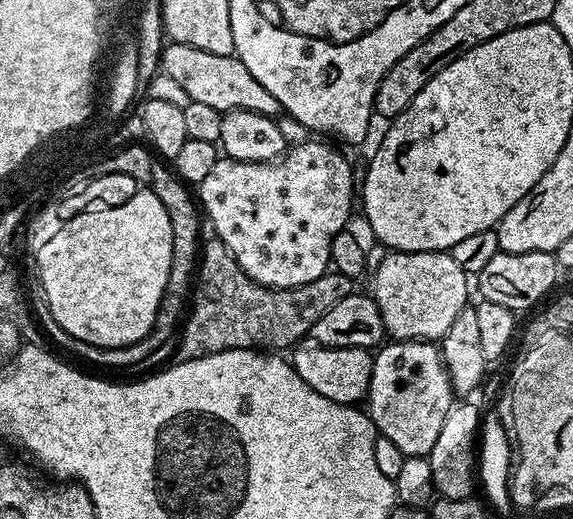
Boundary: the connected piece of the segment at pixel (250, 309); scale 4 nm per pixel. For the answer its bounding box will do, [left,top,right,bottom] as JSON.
[175,238,353,363]

